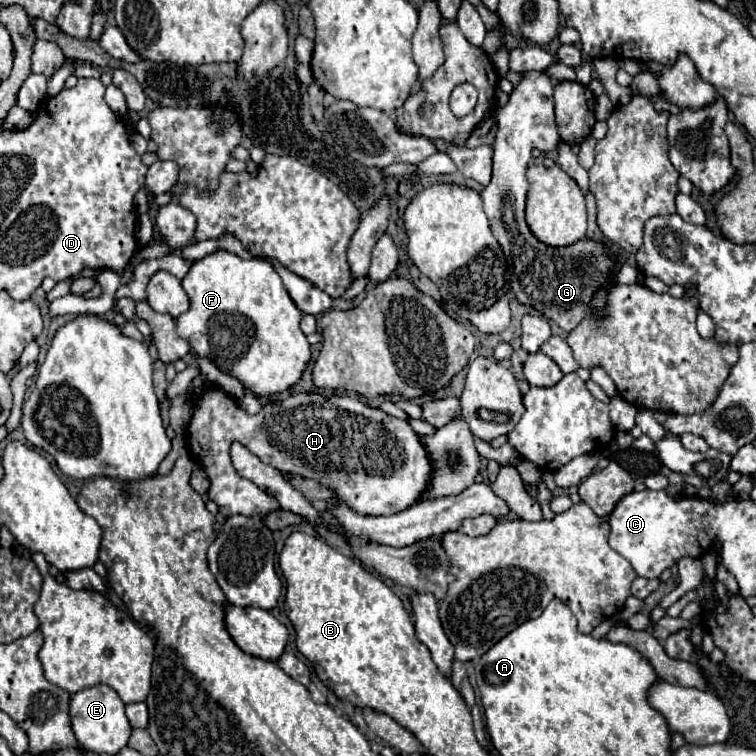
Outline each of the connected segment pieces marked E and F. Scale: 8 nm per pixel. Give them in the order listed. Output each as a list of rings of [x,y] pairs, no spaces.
[[[95,685],[75,693],[71,697],[69,715],[71,715],[73,731],[85,751],[99,753],[99,755],[101,753],[115,755],[123,747],[127,747],[127,741],[131,737],[131,723],[127,721],[127,715],[125,715],[125,703],[109,685]]]
[[[217,251],[193,263],[183,279],[183,289],[191,299],[191,307],[187,313],[177,317],[177,333],[199,357],[211,359],[223,373],[229,373],[241,381],[245,389],[261,397],[283,393],[303,377],[303,371],[311,361],[311,345],[299,327],[303,313],[297,309],[287,289],[283,289],[281,277],[275,273],[269,261],[247,261],[235,253]]]

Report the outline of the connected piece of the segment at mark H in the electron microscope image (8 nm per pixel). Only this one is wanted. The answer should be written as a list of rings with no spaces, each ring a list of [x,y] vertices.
[[[211,385],[201,397],[195,399],[195,411],[187,429],[187,439],[193,459],[205,465],[209,473],[211,479],[209,499],[217,503],[219,513],[225,517],[231,515],[263,517],[265,513],[279,509],[275,497],[263,493],[253,481],[247,481],[237,475],[229,457],[229,445],[233,441],[241,441],[263,463],[283,473],[299,473],[303,477],[313,477],[323,485],[335,489],[339,499],[345,501],[359,515],[395,515],[403,509],[409,509],[423,497],[431,481],[431,461],[427,461],[427,449],[423,449],[423,441],[419,443],[419,435],[411,429],[411,425],[351,397],[293,393],[285,401],[263,405],[263,409],[257,415],[247,415],[229,395],[225,395],[219,387]]]

